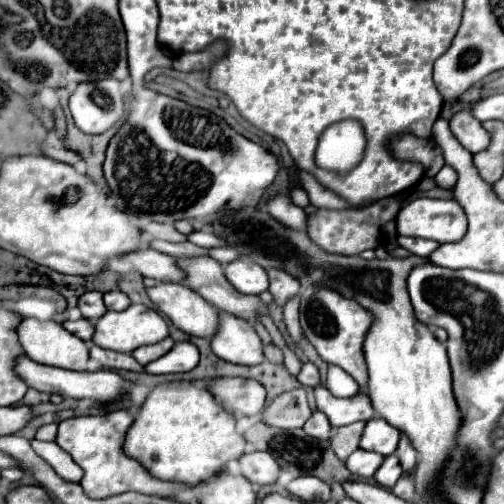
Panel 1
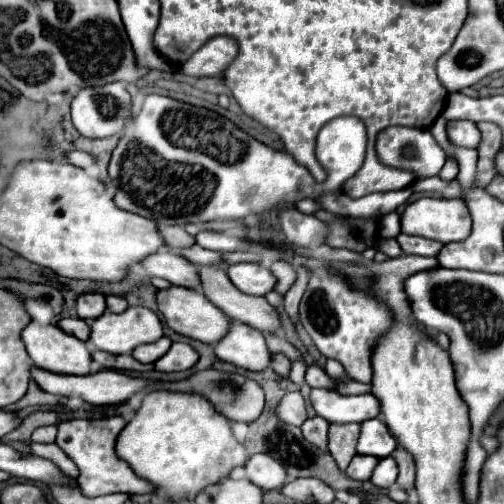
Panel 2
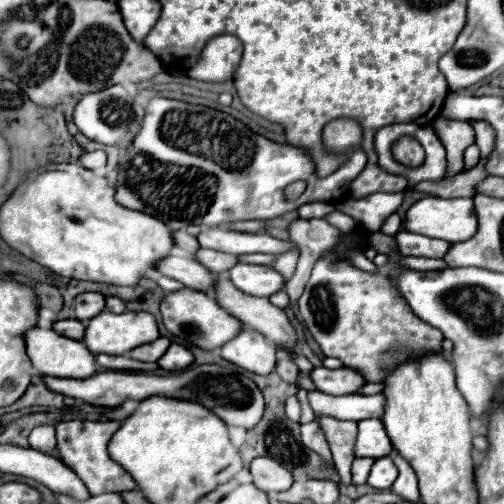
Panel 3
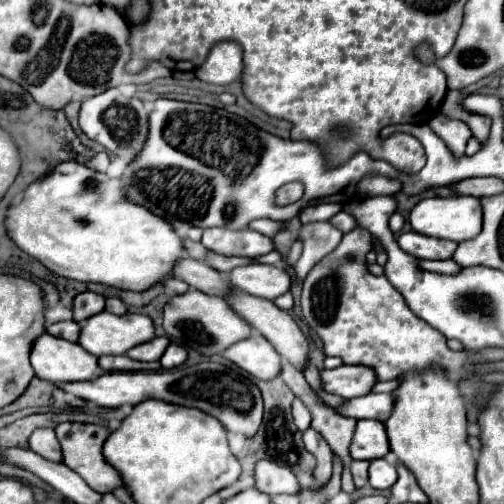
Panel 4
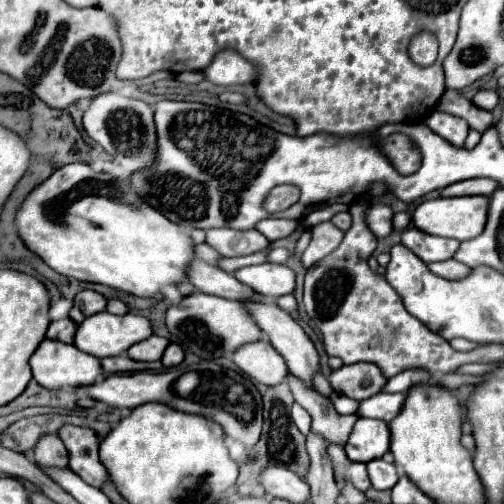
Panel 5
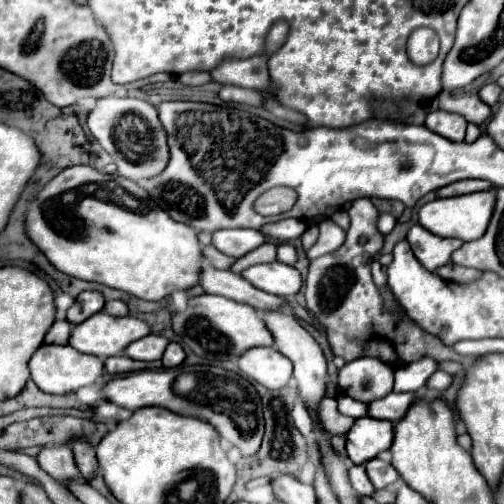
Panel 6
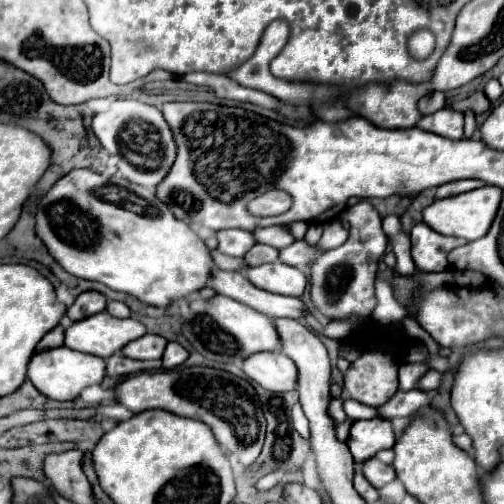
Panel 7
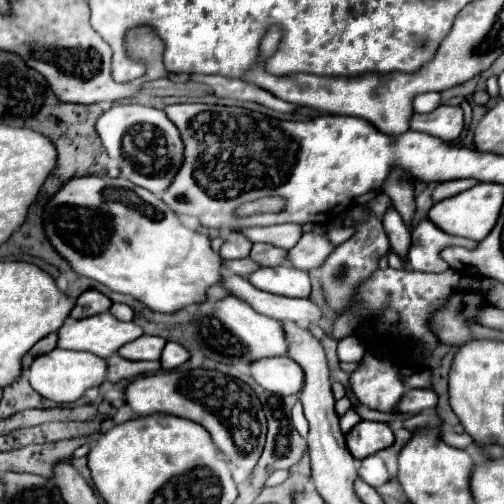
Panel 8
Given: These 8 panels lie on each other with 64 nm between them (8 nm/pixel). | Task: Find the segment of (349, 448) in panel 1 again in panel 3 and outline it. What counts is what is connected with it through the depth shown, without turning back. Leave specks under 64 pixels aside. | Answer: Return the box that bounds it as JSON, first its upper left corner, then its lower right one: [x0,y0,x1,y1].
[316,416,356,484]

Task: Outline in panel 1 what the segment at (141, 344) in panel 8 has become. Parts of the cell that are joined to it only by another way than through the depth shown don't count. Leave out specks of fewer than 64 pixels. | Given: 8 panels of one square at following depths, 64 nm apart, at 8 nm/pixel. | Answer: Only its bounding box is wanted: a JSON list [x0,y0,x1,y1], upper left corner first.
[132,338,174,366]

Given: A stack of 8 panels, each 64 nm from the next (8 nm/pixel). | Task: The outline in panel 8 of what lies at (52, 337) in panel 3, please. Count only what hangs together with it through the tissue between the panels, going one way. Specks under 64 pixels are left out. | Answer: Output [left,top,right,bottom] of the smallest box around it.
[28,348,108,404]

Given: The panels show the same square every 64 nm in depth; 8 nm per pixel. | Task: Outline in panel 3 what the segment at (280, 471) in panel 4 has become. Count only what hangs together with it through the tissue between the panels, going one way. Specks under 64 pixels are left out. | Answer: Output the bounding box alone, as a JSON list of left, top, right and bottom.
[250,458,294,492]

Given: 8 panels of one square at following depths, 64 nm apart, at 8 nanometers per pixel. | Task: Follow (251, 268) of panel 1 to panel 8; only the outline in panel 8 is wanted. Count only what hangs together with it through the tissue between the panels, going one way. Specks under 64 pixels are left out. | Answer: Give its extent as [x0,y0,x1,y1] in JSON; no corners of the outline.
[248,266,312,298]

